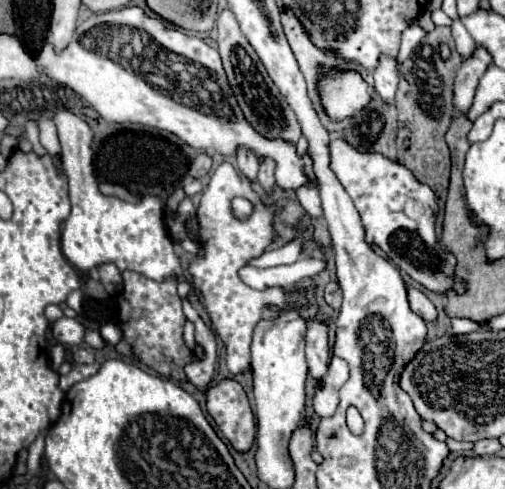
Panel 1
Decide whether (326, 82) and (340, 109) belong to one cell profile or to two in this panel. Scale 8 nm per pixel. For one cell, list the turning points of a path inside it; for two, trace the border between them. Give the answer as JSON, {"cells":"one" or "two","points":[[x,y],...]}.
{"cells":"one","points":[[335,96]]}

